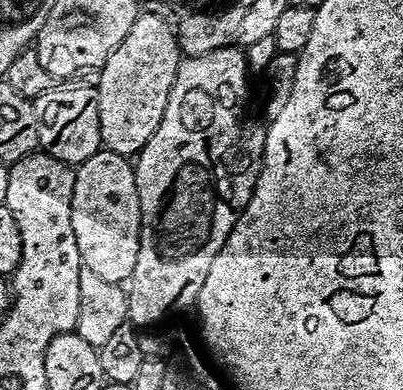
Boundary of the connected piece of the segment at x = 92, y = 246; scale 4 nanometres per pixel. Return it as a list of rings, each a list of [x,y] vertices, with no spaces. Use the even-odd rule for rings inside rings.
[[[103,147],[75,169],[71,218],[82,268],[93,271],[93,274],[99,275],[101,279],[116,283],[126,282],[133,271],[133,263],[137,263],[139,200],[135,186],[135,171],[132,162],[124,154],[112,153],[110,149]]]

